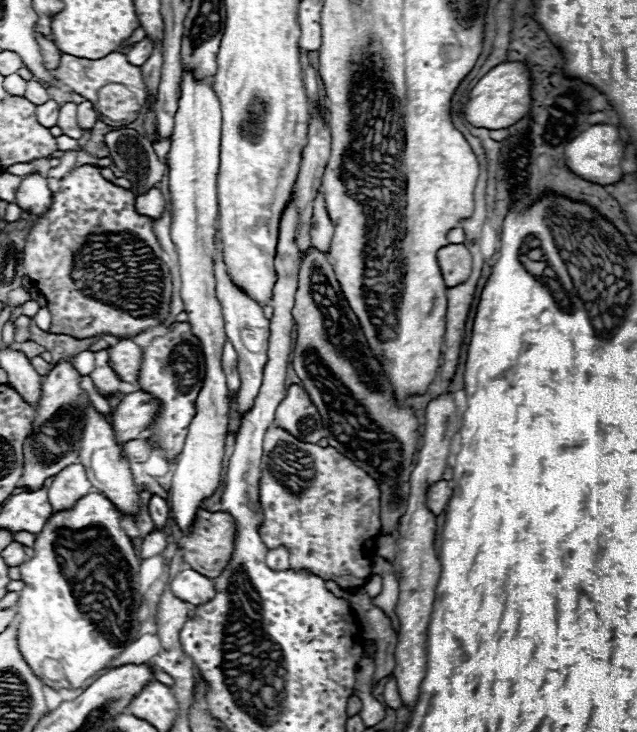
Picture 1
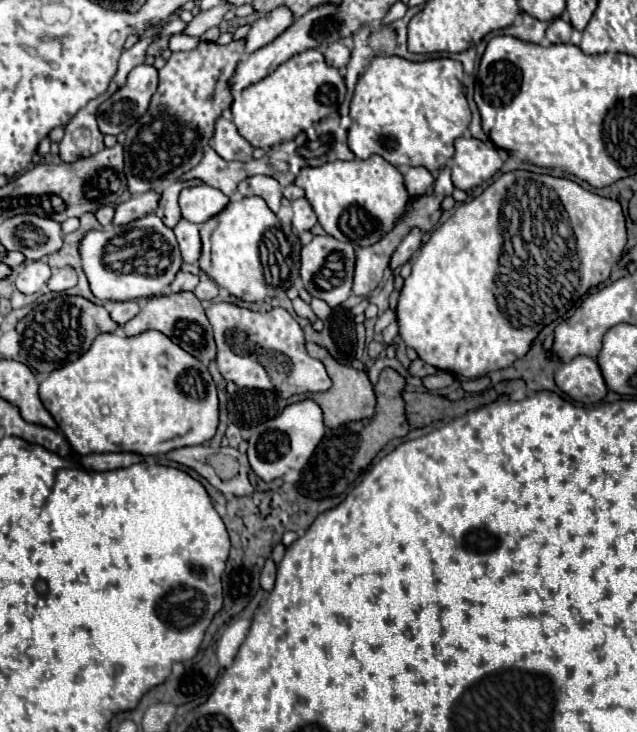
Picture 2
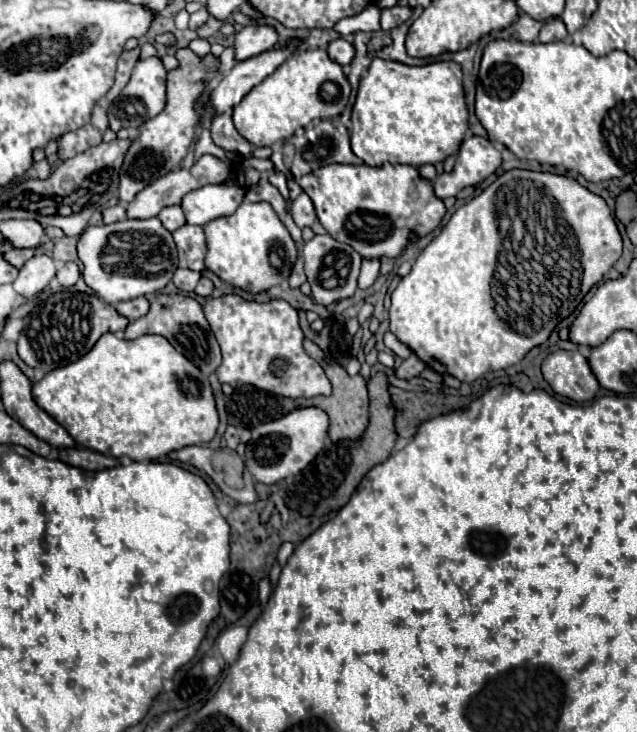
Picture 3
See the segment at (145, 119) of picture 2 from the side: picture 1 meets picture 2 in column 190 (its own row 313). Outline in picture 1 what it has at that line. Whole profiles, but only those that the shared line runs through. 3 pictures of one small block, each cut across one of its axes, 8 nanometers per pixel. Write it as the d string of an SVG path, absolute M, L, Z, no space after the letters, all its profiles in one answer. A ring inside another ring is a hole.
M78 166L74 168L68 176L64 176L60 180L60 190L52 194L52 206L46 214L42 214L36 224L32 226L28 238L26 238L26 246L24 246L24 272L32 278L32 284L42 292L42 296L48 302L48 310L52 314L52 328L50 332L54 334L68 334L74 338L92 338L98 334L112 334L118 338L126 338L126 336L136 336L148 328L156 328L160 326L160 322L170 314L170 300L172 300L172 280L168 278L168 268L166 264L160 260L162 256L162 248L160 242L152 230L152 220L148 216L142 216L136 212L136 200L134 194L130 190L124 190L120 186L114 186L112 182L104 180L100 170L96 166Z

